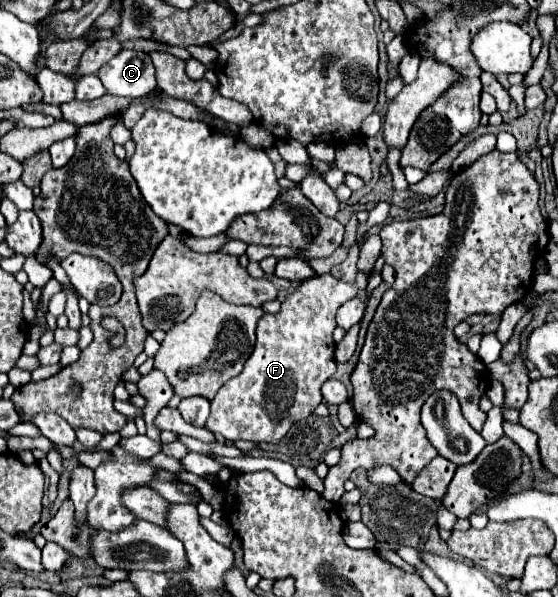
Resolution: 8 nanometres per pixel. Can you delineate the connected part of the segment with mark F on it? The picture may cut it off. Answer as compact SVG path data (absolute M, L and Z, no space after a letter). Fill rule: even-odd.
M326 273L320 277L310 277L302 281L302 285L288 295L288 299L282 303L282 309L278 315L262 315L256 329L256 345L248 361L244 363L244 371L230 379L212 399L212 411L206 421L206 429L212 433L220 433L228 441L244 439L252 443L278 443L288 429L306 417L312 415L318 403L322 403L320 387L326 379L330 379L336 371L334 361L334 339L332 331L336 327L336 311L342 303L356 297L360 289L360 279L356 283L344 283L336 279L334 275Z

